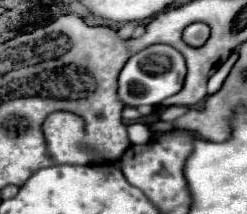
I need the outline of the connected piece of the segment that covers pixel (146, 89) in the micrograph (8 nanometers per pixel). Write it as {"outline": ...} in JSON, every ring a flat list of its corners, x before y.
{"outline":[[150,45,146,49,138,51,136,55,132,55,130,61,124,65,124,69,120,73,124,91,118,87,118,93,124,101,124,105,135,107,142,116,146,116,141,108,146,105,157,107,166,97,170,97,170,91,178,93,184,85,184,75,186,75,186,63,184,63,184,57,178,53,178,49,174,49,172,45]]}

